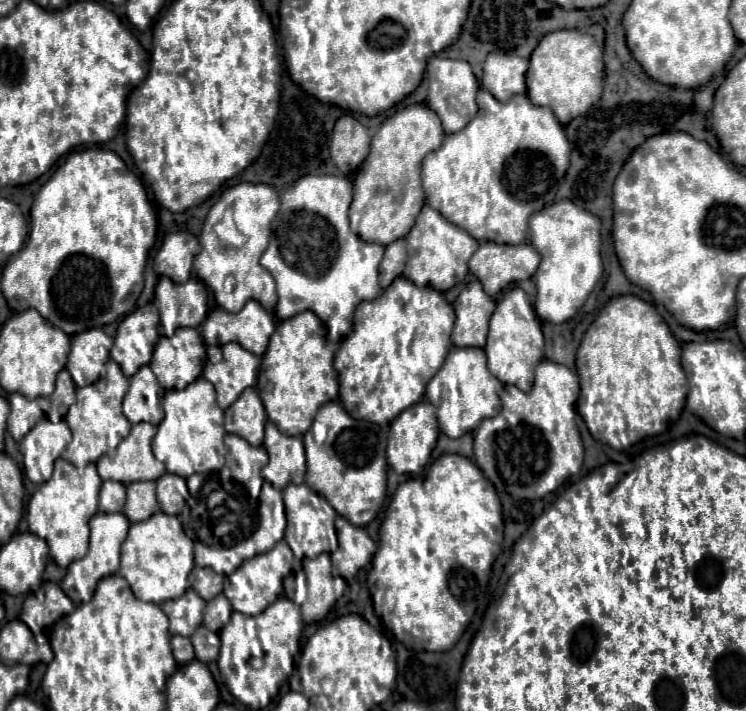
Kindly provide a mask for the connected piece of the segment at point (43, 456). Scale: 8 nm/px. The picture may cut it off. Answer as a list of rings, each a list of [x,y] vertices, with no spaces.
[[[47,418],[39,420],[21,440],[25,476],[35,484],[41,484],[51,478],[53,462],[61,456],[69,442],[71,430],[65,420],[57,424]]]

